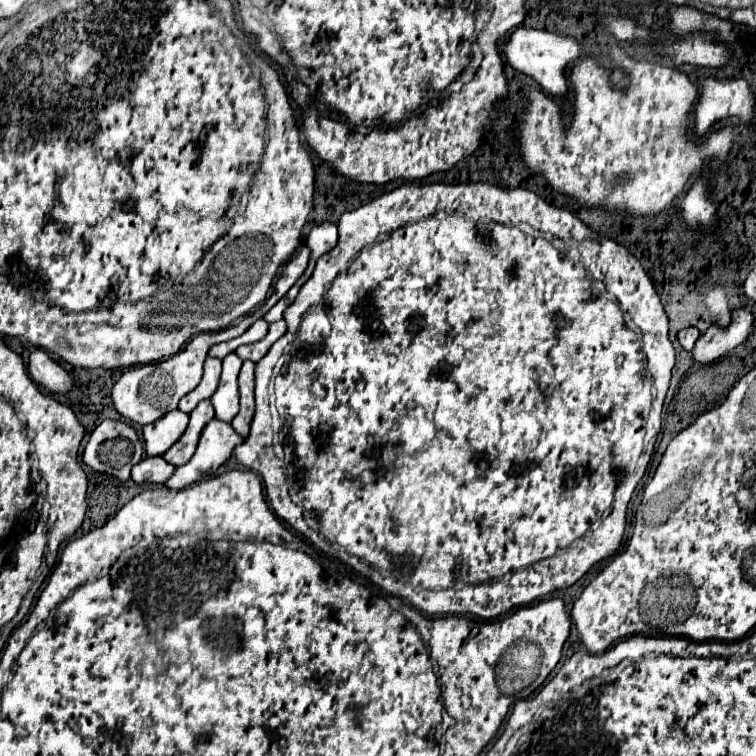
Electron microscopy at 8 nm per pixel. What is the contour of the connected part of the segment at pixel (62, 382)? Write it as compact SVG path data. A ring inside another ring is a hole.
M35 349L29 355L29 375L33 377L35 383L39 383L41 387L45 387L45 389L49 389L53 393L65 393L73 385L69 373L61 365L57 365L41 349Z

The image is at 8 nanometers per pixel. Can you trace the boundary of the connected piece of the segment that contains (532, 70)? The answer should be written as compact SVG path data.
M519 27L511 39L505 43L505 57L507 63L533 77L545 93L549 93L554 98L566 99L569 95L569 83L565 77L565 69L571 65L581 55L581 45L575 37L571 35L561 35L561 33L551 33L551 31L537 31L537 29L525 29Z

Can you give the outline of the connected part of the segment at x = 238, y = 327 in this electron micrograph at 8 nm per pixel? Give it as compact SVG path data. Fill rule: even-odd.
M303 245L303 247L299 247L299 249L293 253L293 257L283 265L283 271L281 271L281 275L277 277L275 287L273 287L273 293L267 297L267 301L265 301L261 307L257 307L253 313L245 315L241 321L237 321L237 323L233 323L233 325L229 325L227 329L221 329L221 331L217 331L217 333L199 333L197 337L193 337L193 339L187 343L185 349L181 349L179 353L175 353L175 355L169 357L169 359L163 359L163 361L157 361L157 363L151 363L151 365L143 365L143 367L135 367L135 369L125 371L125 373L117 379L117 383L113 385L113 391L111 391L111 401L113 401L115 411L117 411L121 417L125 417L125 419L129 419L129 421L133 421L133 423L137 423L137 425L149 425L149 423L159 421L159 419L161 419L163 415L167 415L169 411L177 409L179 399L185 397L189 391L193 391L193 389L199 385L201 375L203 375L203 361L205 361L205 357L207 357L207 351L209 351L215 343L223 343L223 341L229 341L229 339L233 339L233 337L243 335L259 317L263 317L263 315L293 287L293 283L303 275L303 271L305 271L305 267L307 267L307 261L309 261L309 251L307 251L307 247Z

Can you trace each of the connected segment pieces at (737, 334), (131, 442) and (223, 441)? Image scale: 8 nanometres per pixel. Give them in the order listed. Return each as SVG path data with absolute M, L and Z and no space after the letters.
M735 309L735 319L731 319L731 327L727 331L719 331L719 327L709 327L705 335L701 335L695 343L695 349L691 351L695 363L707 365L717 361L719 357L727 355L735 347L739 347L747 335L751 333L755 319L749 311L745 309Z
M105 419L99 427L95 427L95 431L91 433L91 437L83 449L83 465L93 469L95 473L113 477L117 481L127 481L131 467L135 463L139 463L141 459L143 459L143 443L137 437L135 429L131 425L125 425L125 423L113 421L113 419Z
M213 419L201 433L195 455L181 467L175 467L173 475L165 481L171 489L183 489L195 481L211 477L233 453L243 437L233 431L231 425Z

